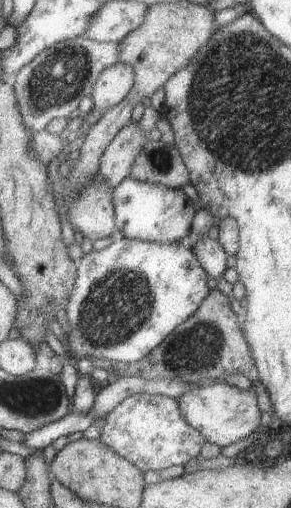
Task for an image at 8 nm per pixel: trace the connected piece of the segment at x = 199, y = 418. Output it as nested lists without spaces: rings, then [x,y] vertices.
[[[225,381],[207,383],[190,390],[176,401],[187,423],[196,428],[206,438],[206,442],[215,443],[221,450],[249,435],[256,434],[261,426],[262,410],[253,388],[238,389]]]

